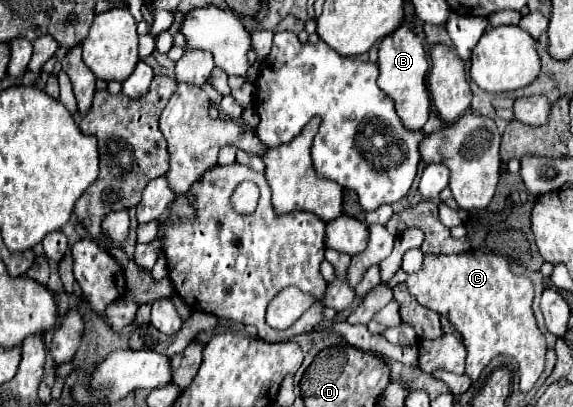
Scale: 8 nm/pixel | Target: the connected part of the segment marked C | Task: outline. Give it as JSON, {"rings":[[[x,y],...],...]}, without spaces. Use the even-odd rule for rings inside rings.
{"rings":[[[467,251],[461,255],[425,255],[419,273],[405,273],[399,269],[389,285],[407,283],[415,299],[441,315],[461,333],[467,347],[467,375],[477,381],[487,363],[497,355],[509,355],[519,363],[518,374],[521,391],[529,391],[545,369],[547,343],[545,335],[535,323],[531,309],[533,283],[527,277],[515,275],[509,261],[499,255]]]}

